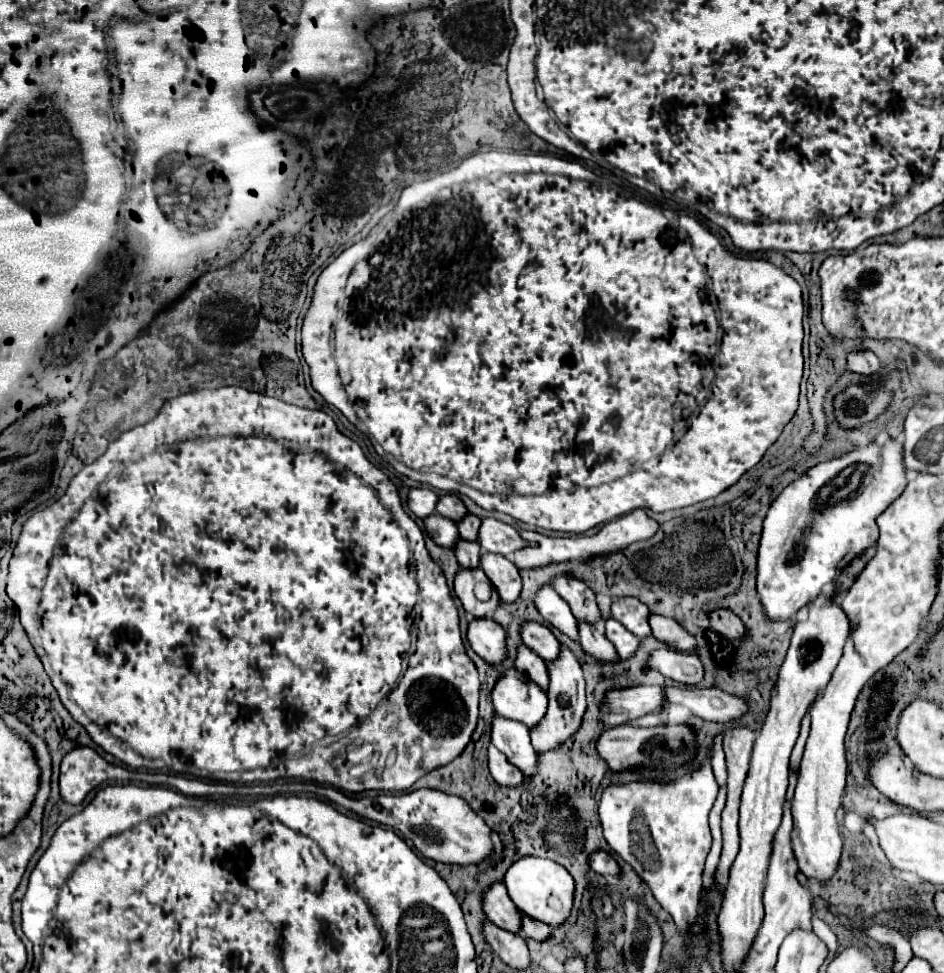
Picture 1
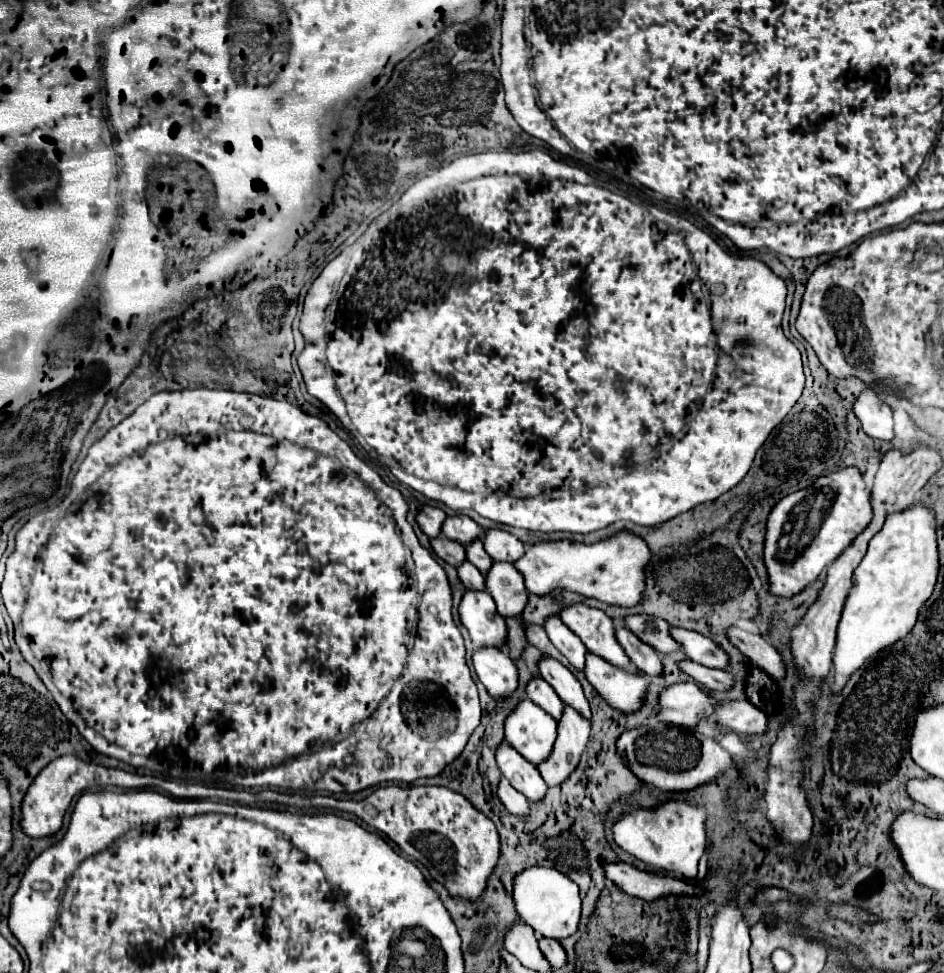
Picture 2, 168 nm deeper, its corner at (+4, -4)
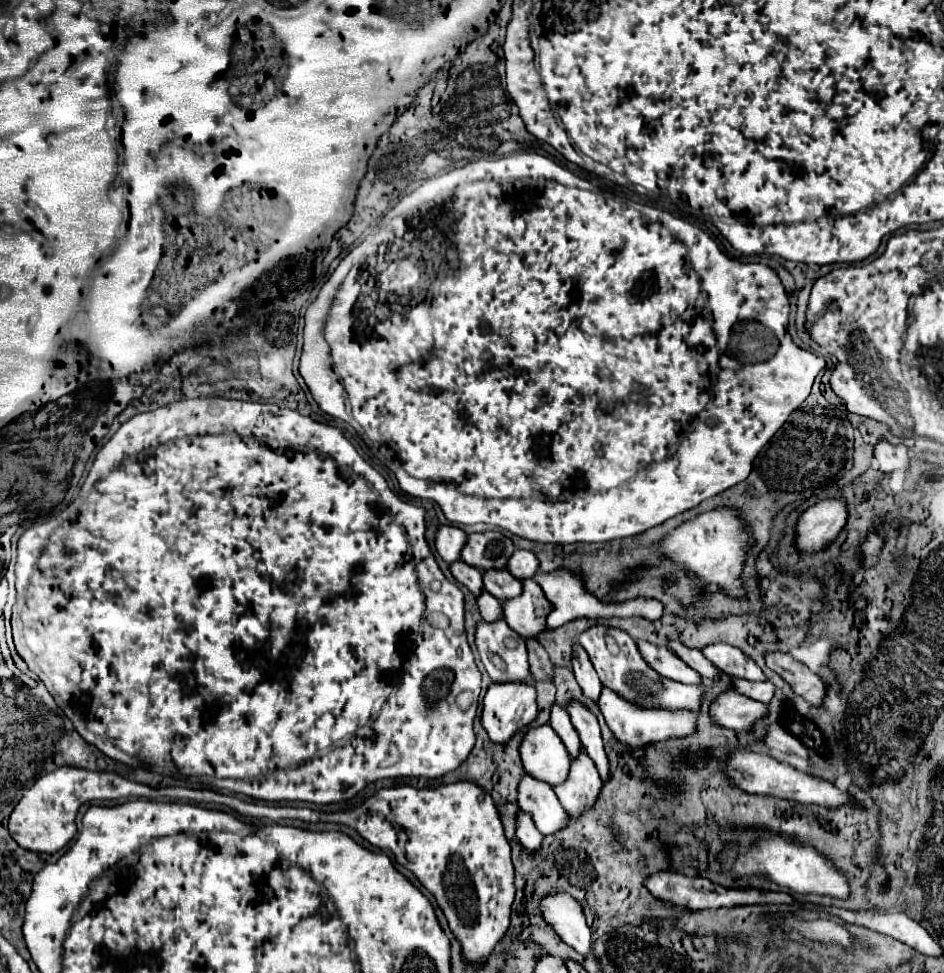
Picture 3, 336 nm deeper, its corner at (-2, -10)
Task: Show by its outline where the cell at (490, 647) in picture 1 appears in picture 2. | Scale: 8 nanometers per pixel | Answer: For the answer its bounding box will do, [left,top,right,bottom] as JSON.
[472,648,518,698]

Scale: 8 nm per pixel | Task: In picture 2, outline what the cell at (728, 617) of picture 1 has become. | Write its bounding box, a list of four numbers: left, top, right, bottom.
[726,626,784,678]

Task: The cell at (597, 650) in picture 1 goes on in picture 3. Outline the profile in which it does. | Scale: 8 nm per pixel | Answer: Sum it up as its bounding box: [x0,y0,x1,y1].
[598,688,696,762]

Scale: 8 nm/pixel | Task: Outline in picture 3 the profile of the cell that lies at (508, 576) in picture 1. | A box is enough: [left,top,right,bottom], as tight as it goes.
[504,580,552,638]

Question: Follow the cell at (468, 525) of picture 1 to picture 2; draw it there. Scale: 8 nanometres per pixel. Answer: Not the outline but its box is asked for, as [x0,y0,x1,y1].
[466,538,492,572]

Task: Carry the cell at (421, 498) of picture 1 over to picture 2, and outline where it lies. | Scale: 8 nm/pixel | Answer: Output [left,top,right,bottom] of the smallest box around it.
[416,504,446,538]

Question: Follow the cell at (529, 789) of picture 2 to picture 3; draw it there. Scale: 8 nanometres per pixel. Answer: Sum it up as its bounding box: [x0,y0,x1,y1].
[518,774,568,836]

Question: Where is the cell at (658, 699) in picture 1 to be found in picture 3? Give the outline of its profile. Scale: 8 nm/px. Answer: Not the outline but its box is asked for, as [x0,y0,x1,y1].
[710,690,768,732]

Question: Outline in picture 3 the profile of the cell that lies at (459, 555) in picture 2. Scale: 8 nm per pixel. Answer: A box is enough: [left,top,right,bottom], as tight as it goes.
[450,560,484,596]

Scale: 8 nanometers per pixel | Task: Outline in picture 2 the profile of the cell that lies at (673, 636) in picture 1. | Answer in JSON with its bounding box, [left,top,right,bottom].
[672,628,728,668]

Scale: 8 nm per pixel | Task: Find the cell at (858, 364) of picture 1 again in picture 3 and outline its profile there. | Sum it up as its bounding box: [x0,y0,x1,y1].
[876,442,910,474]

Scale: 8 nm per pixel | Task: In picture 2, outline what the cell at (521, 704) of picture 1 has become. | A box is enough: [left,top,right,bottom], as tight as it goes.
[504,698,556,764]

